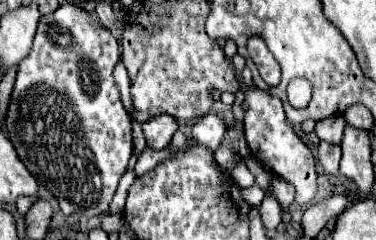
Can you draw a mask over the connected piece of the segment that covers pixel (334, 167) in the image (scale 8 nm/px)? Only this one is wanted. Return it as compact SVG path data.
M322 141L316 147L316 153L318 153L318 161L324 167L324 171L328 175L336 175L338 173L338 163L340 163L340 147Z

